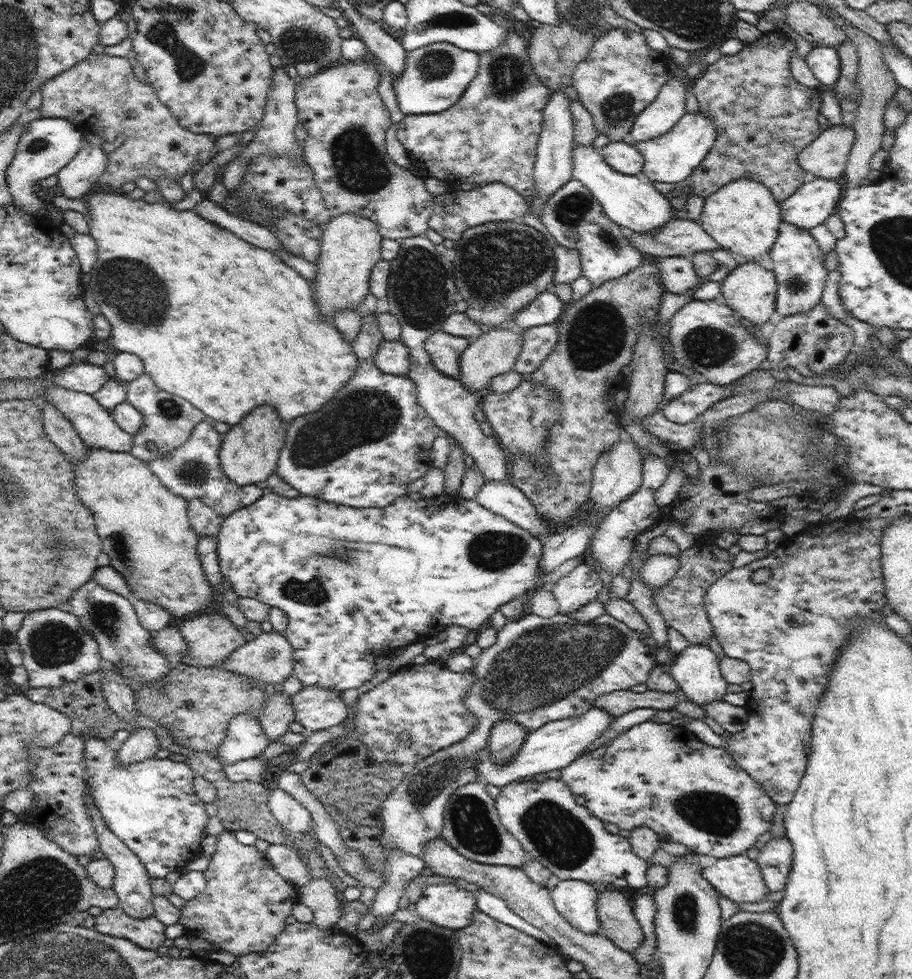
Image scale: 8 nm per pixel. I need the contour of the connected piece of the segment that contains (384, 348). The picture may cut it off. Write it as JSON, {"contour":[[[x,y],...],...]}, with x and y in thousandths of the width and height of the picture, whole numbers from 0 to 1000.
{"contour":[[[420,347],[410,364],[410,371],[419,380],[446,383],[451,373],[447,354],[440,347]]]}

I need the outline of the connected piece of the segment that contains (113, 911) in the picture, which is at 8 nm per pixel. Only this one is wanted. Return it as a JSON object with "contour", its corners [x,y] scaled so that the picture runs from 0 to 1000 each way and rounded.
{"contour":[[[130,924],[127,927],[112,928],[110,936],[104,938],[104,949],[112,954],[139,958],[159,969],[172,970],[181,960],[181,946],[171,937],[164,936],[158,939],[144,938]]]}

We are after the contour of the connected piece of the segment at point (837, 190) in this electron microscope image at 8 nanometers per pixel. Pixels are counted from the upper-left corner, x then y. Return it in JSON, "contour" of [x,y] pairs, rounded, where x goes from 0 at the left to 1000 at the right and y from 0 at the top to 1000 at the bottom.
{"contour":[[[885,183],[875,195],[854,208],[857,227],[888,234],[901,230],[918,215],[925,198],[917,183]]]}

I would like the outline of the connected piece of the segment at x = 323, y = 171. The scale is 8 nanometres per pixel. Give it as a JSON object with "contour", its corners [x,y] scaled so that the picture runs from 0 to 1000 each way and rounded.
{"contour":[[[399,57],[395,62],[379,62],[374,65],[367,65],[365,68],[350,74],[349,76],[332,80],[328,85],[323,85],[323,105],[326,108],[326,122],[329,127],[334,129],[337,133],[337,140],[331,147],[333,164],[340,170],[340,174],[344,176],[344,184],[346,190],[355,204],[357,212],[363,218],[363,221],[371,221],[372,219],[379,219],[380,217],[387,217],[393,221],[398,221],[404,225],[408,225],[408,228],[414,230],[417,241],[419,244],[428,243],[429,245],[440,246],[441,244],[447,244],[452,241],[461,241],[466,239],[470,234],[470,224],[475,216],[476,201],[469,194],[463,184],[463,182],[453,178],[447,173],[436,171],[423,156],[423,144],[421,140],[425,131],[428,131],[430,122],[427,112],[423,110],[419,99],[416,97],[416,88],[418,85],[418,78],[414,76],[414,72],[408,61],[405,61],[404,57]]]}

